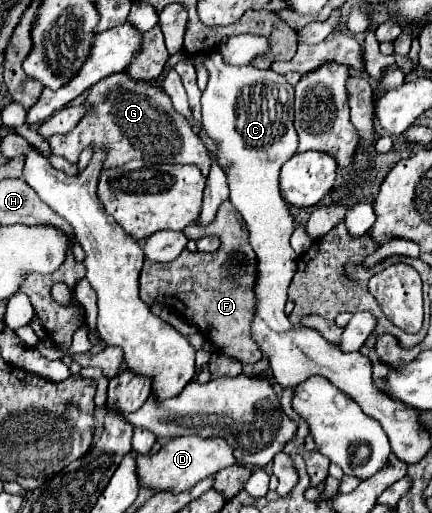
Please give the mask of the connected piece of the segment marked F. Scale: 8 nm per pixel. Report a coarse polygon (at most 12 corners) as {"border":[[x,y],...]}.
{"border":[[222,202],[212,254],[146,260],[140,298],[196,324],[216,352],[254,364],[258,258]]}

